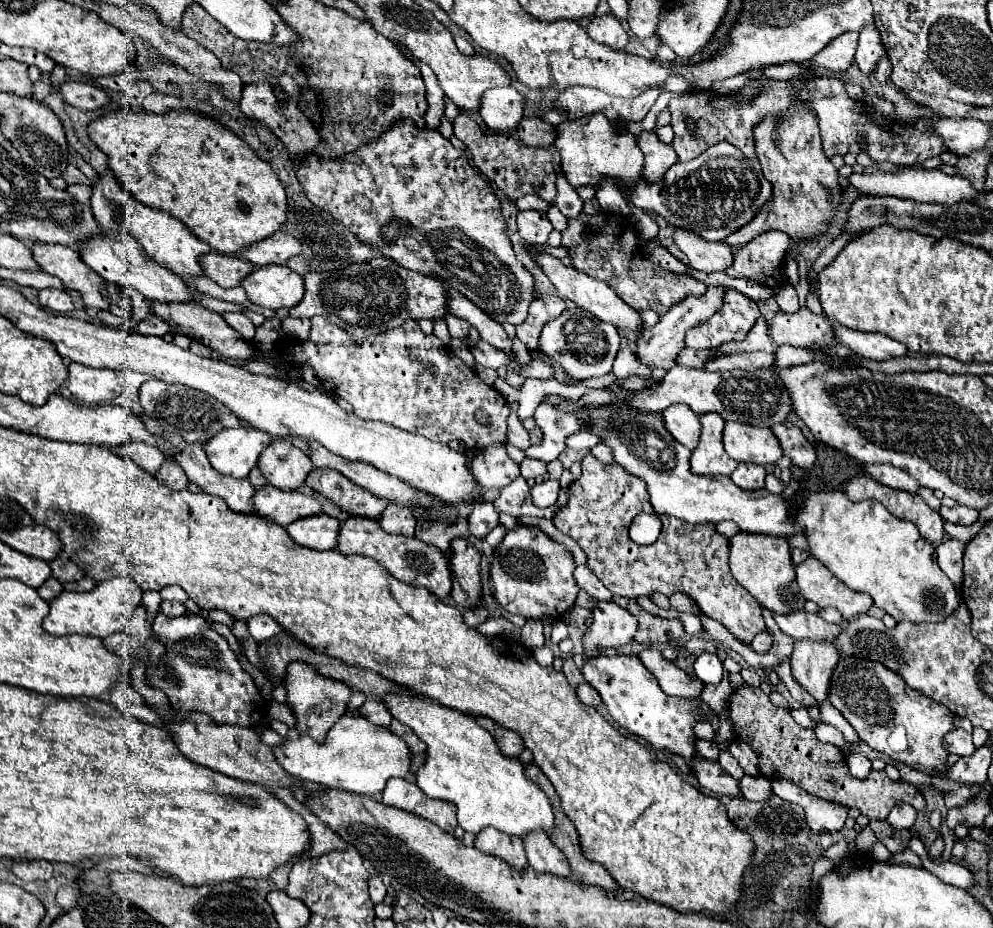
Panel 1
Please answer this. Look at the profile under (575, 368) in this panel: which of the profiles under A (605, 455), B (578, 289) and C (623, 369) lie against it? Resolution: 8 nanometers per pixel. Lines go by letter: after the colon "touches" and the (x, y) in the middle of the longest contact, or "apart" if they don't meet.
A: apart
B: touches (598, 317)
C: touches (613, 360)

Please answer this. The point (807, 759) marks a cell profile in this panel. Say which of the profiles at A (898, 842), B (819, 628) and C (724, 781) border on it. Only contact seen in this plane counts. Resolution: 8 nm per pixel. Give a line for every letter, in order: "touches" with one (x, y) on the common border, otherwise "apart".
A: touches (877, 818)
B: apart
C: apart

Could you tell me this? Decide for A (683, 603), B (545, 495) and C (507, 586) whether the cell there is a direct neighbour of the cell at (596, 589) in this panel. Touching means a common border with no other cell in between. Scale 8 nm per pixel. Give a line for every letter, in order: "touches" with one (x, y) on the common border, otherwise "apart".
A: apart
B: apart
C: touches (574, 579)

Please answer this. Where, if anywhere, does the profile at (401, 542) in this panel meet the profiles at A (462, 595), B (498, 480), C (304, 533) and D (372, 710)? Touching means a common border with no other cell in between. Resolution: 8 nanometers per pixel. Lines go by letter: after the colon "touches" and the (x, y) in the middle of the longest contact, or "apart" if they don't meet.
A: touches (450, 576)
B: apart
C: touches (337, 535)
D: apart

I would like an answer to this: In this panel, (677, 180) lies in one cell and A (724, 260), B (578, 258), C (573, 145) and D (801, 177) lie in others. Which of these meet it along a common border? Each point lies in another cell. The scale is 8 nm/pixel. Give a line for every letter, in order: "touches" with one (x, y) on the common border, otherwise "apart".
A: touches (698, 235)
B: touches (614, 213)
C: touches (619, 184)
D: touches (762, 205)

